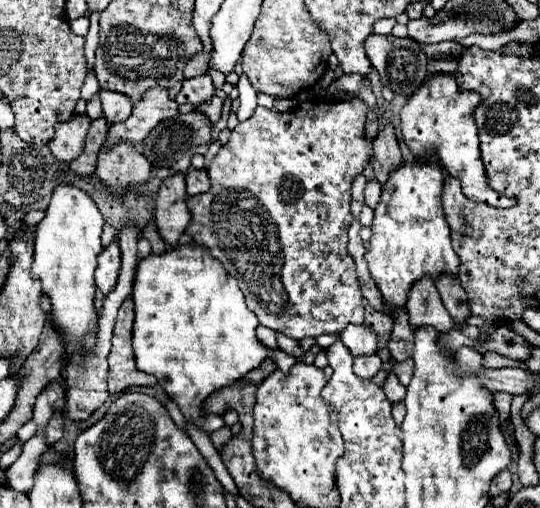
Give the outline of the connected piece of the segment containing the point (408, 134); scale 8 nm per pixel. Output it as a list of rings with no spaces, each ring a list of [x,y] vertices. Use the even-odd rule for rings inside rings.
[[[431,74],[427,80],[413,92],[407,104],[401,110],[401,132],[405,144],[411,148],[415,156],[425,156],[427,152],[437,152],[443,168],[461,180],[463,194],[475,202],[483,202],[489,206],[509,208],[515,204],[513,198],[503,196],[487,186],[485,168],[481,164],[479,154],[479,138],[477,126],[473,120],[473,112],[479,106],[481,96],[477,92],[461,92],[453,74]]]

